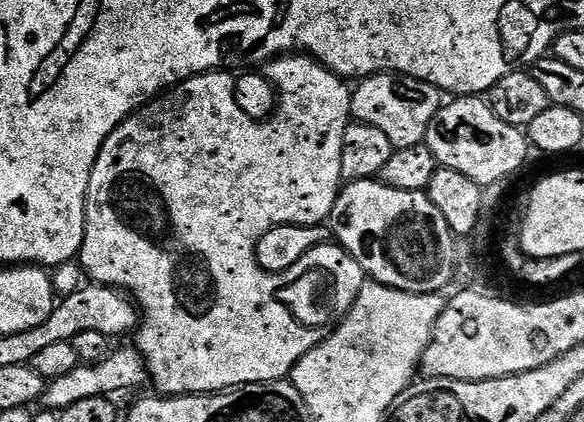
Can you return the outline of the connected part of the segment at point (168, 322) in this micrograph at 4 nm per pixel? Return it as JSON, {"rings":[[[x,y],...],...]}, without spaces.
{"rings":[[[284,55],[267,62],[266,69],[268,69],[266,77],[275,86],[278,100],[275,112],[263,123],[257,123],[238,107],[235,101],[237,80],[235,76],[224,73],[225,71],[200,73],[197,77],[186,78],[179,85],[137,109],[131,117],[127,117],[106,139],[94,163],[94,171],[90,175],[88,202],[84,212],[84,242],[78,254],[78,262],[80,261],[81,267],[92,276],[93,282],[127,291],[133,298],[140,297],[138,305],[142,310],[142,324],[138,329],[138,334],[140,333],[138,348],[140,356],[148,367],[150,381],[153,381],[160,388],[157,390],[164,395],[211,395],[221,391],[231,391],[237,387],[283,382],[291,374],[292,368],[302,359],[302,355],[306,355],[314,346],[321,345],[328,338],[330,329],[327,324],[303,326],[294,319],[294,315],[278,299],[282,288],[297,282],[310,270],[323,269],[329,279],[328,290],[323,295],[323,304],[328,307],[332,305],[338,313],[345,313],[352,309],[368,279],[361,264],[344,248],[332,241],[310,249],[295,265],[281,273],[268,273],[254,256],[256,244],[276,226],[311,226],[329,220],[336,196],[340,194],[342,188],[342,139],[346,135],[346,127],[353,120],[352,89],[344,86],[347,85],[345,78],[331,73],[326,66],[311,56]]]}

